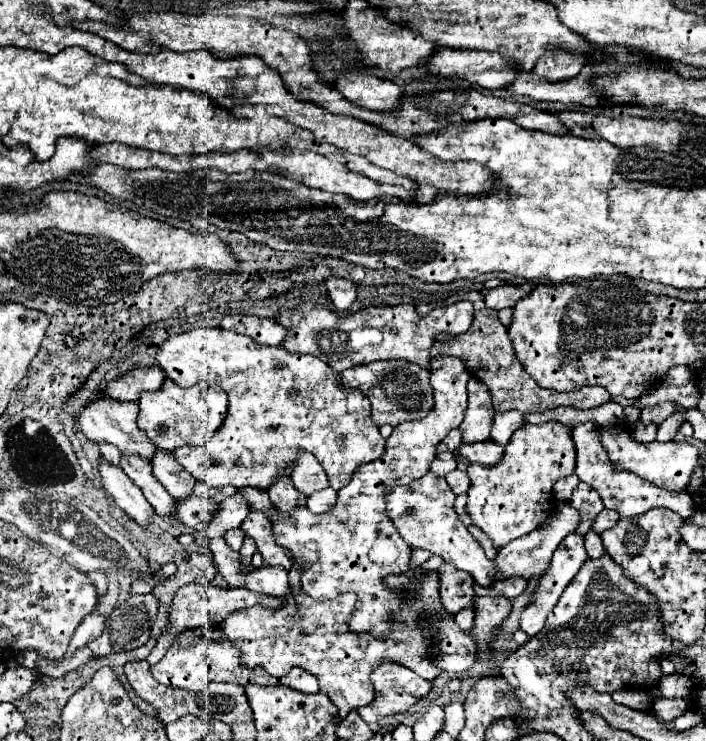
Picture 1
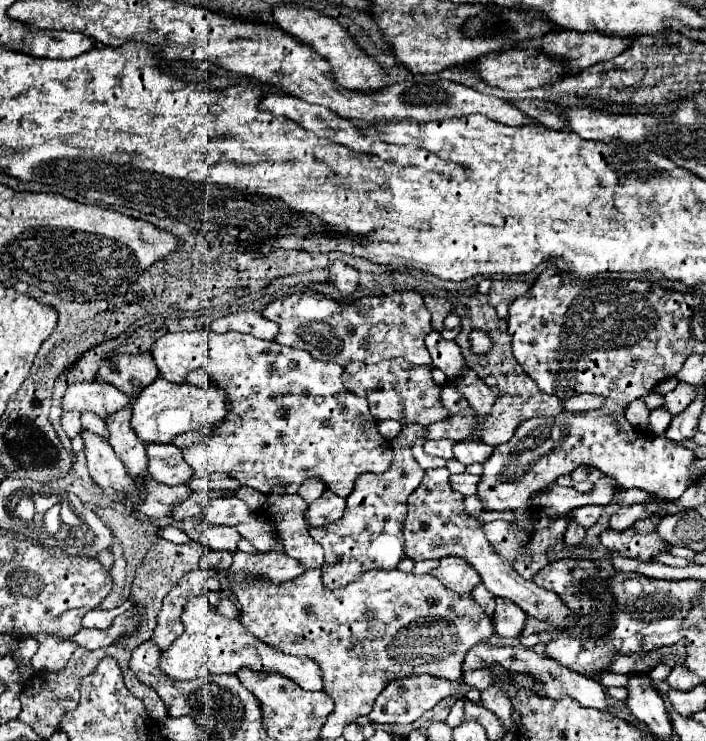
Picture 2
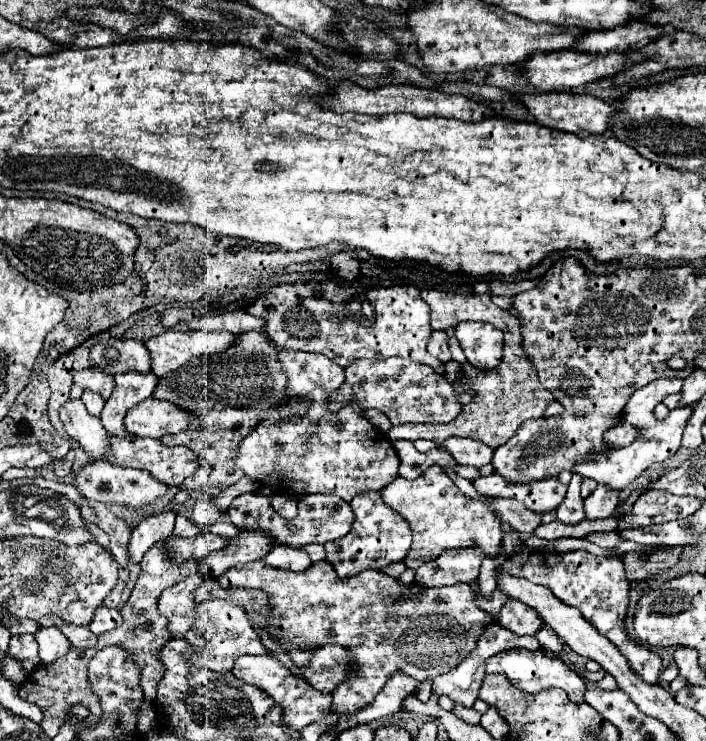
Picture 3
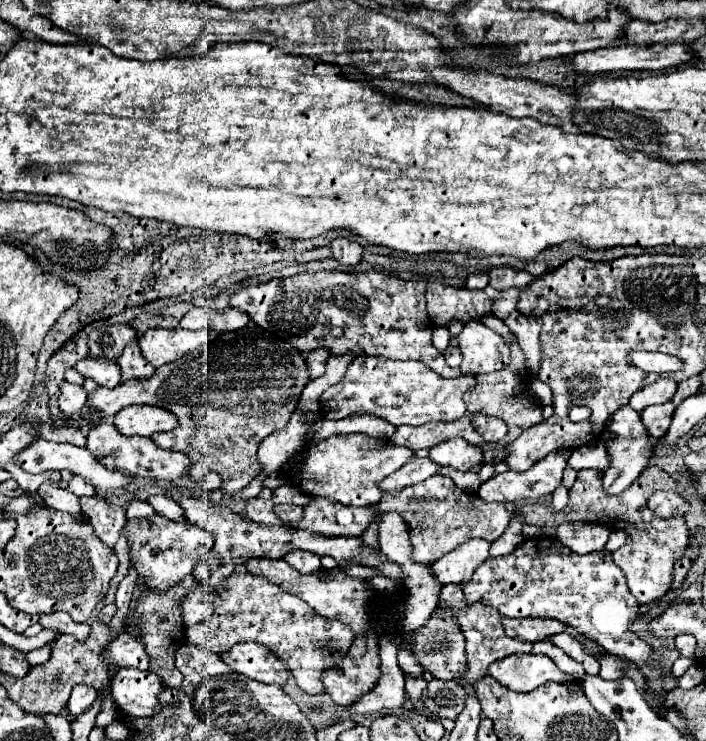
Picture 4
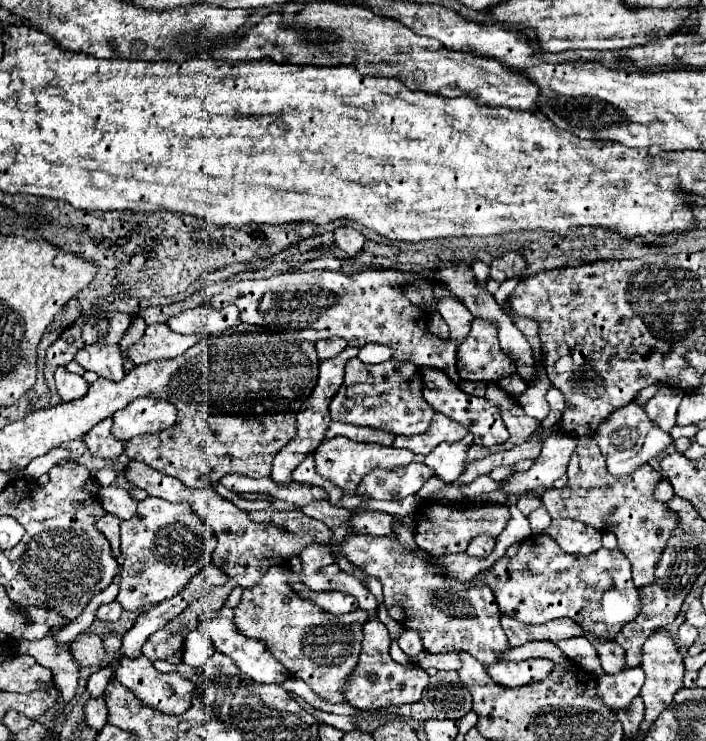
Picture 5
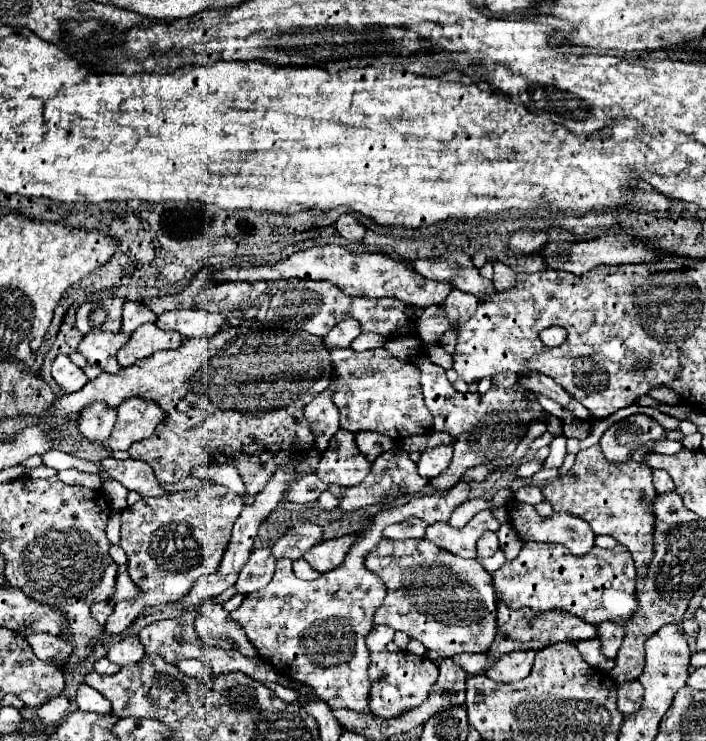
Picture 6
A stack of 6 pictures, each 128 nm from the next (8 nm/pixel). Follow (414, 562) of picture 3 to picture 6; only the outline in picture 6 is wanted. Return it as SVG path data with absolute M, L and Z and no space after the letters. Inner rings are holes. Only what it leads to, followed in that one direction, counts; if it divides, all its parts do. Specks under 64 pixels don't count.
M482 510L478 512L464 528L456 530L452 526L448 526L446 522L438 522L428 526L426 538L430 542L434 542L438 548L448 550L456 556L462 558L474 558L476 556L476 542L478 538L490 530L490 532L498 532L500 522L494 518L494 514L490 510Z

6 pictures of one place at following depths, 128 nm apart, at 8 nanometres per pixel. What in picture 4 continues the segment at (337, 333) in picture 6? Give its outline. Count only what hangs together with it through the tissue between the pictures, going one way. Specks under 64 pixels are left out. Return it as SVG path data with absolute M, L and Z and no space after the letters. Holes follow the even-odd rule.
M316 348L316 350L306 354L306 364L308 364L310 378L318 378L318 376L322 376L326 372L328 358L330 358L330 350L328 348Z

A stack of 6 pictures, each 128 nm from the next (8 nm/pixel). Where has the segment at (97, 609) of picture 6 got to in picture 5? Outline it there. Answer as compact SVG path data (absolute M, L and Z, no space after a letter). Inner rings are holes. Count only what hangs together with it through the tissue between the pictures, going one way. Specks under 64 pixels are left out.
M112 602L112 604L102 604L98 610L96 610L96 620L100 622L118 622L122 614L122 608L118 602Z

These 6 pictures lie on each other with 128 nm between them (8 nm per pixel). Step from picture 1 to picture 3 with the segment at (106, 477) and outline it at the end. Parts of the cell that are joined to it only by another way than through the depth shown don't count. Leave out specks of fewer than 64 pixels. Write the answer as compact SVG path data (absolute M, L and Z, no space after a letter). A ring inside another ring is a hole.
M80 398L64 402L60 408L60 420L64 422L66 432L84 448L86 454L92 456L92 460L104 460L108 452L108 432L104 430L100 418L86 410Z

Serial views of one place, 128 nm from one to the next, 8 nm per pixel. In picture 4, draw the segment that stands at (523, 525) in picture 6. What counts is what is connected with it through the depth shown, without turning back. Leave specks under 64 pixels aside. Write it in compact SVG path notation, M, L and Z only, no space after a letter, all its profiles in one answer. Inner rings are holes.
M560 524L556 528L556 538L566 548L578 554L590 554L604 548L608 536L610 536L610 530L600 524L584 524L584 526Z

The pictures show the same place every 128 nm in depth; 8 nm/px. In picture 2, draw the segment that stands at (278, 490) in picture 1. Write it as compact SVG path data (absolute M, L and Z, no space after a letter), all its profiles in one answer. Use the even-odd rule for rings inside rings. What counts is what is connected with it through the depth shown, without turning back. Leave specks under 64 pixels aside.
M298 494L268 496L262 510L280 528L280 536L284 540L284 550L288 556L304 562L306 570L322 566L324 550L318 542L312 540L306 530L306 502Z

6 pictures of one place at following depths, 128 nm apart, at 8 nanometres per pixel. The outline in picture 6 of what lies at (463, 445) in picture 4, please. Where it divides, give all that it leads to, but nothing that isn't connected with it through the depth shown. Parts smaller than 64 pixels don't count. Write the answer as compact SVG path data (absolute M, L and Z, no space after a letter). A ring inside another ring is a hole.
M440 446L440 448L430 448L424 450L420 460L418 460L418 474L424 478L434 478L440 476L448 468L452 460L452 446Z

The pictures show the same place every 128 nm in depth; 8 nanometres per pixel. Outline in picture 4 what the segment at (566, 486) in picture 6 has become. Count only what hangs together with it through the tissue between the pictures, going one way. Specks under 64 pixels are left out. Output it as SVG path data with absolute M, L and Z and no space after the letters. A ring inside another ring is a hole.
M656 466L644 468L644 472L638 476L638 480L624 490L618 496L606 496L602 490L602 474L600 470L580 470L574 486L570 488L570 500L566 508L554 510L552 502L536 502L536 504L524 504L520 510L526 514L526 524L556 528L564 522L594 522L602 524L608 530L624 530L628 534L628 544L624 544L620 550L616 550L612 556L616 564L624 570L628 578L628 588L634 594L634 598L640 604L648 604L662 596L672 582L672 560L680 554L680 548L688 544L688 526L682 516L674 518L660 518L652 510L648 510L646 502L652 492L656 490L678 490L678 484L672 476L668 476L664 470Z

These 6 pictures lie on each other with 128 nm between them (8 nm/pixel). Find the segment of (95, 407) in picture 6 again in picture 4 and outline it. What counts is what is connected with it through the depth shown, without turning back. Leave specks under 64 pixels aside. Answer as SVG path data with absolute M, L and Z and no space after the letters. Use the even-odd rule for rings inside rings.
M102 420L100 424L96 424L96 428L90 428L86 448L96 456L96 460L100 460L100 464L104 464L108 468L118 466L118 468L124 468L126 472L142 476L142 478L172 482L188 472L188 456L184 456L180 452L162 450L150 438L124 436L124 434L116 432L116 426L112 424L112 420Z

